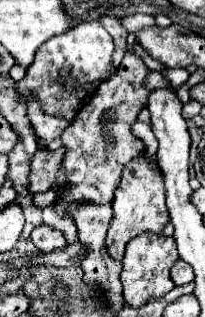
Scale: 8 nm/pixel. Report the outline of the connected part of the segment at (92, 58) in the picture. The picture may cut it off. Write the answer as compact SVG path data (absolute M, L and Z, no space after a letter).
M98 19L82 21L70 31L46 41L38 49L38 55L30 69L26 71L26 77L18 81L16 87L22 93L22 97L36 95L42 103L44 113L66 117L72 121L78 115L82 103L86 103L90 93L98 87L98 83L114 73L114 67L110 63L112 51L114 41L110 33L102 27L102 23Z

